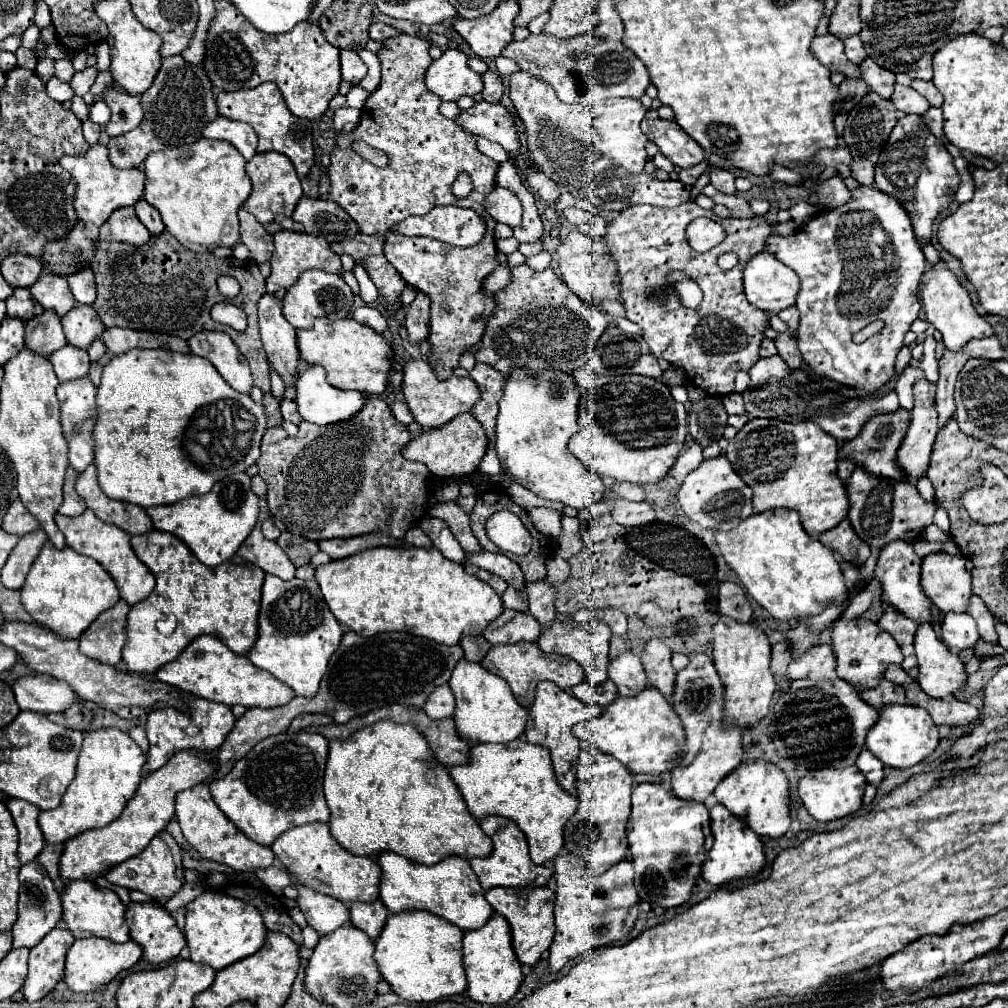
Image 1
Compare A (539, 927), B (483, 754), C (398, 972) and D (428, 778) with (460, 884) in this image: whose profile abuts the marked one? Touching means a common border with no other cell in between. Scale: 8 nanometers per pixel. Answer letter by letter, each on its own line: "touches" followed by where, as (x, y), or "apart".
A: touches (488, 902)
B: apart
C: touches (432, 913)
D: touches (418, 862)

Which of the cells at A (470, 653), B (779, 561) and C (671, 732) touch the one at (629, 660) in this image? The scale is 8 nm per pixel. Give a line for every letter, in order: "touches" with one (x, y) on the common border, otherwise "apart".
A: apart
B: apart
C: touches (634, 694)

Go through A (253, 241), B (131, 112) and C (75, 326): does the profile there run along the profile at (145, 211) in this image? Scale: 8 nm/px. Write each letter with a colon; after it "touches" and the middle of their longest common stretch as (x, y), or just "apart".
A: apart
B: apart
C: apart

